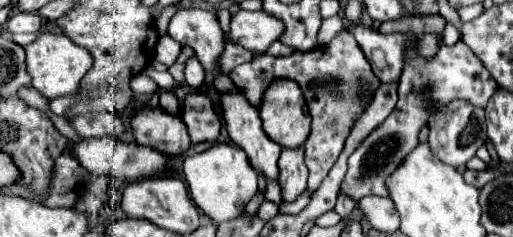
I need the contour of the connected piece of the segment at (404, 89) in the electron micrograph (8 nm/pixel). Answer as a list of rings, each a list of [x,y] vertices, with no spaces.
[[[460,40],[454,46],[440,44],[436,58],[420,58],[416,44],[406,54],[406,66],[400,76],[398,86],[398,104],[394,112],[354,150],[348,158],[348,172],[342,182],[344,194],[354,198],[356,202],[364,196],[388,196],[386,178],[400,166],[406,154],[410,154],[418,146],[418,132],[426,126],[432,110],[446,106],[452,98],[466,98],[472,106],[484,108],[490,96],[496,92],[496,80],[488,74],[484,64],[476,58],[476,54]]]

